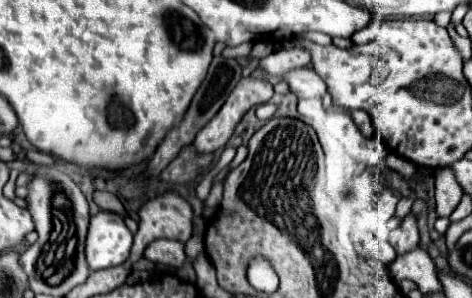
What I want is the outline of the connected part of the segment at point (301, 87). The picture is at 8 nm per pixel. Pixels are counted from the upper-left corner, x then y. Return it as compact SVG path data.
M312 68L292 70L284 80L290 84L290 92L298 98L322 98L326 94L324 80L320 80Z

